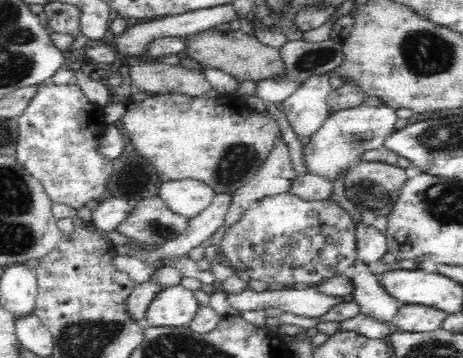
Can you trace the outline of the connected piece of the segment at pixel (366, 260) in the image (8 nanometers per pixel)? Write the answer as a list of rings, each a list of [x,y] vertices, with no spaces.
[[[358,224],[358,254],[357,260],[364,266],[372,266],[388,254],[387,236],[373,225]]]

